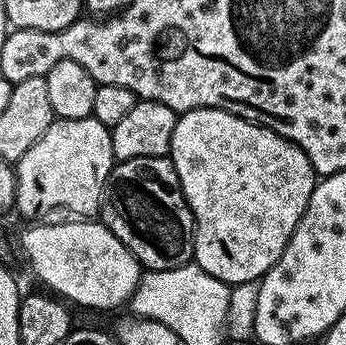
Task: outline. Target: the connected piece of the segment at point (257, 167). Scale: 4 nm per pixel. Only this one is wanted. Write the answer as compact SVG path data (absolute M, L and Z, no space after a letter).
M191 109L188 113L178 114L175 126L173 127L173 139L171 140L171 152L169 154L171 162L175 165L175 170L179 176L179 182L183 188L185 199L189 203L192 215L195 216L195 256L194 264L199 265L209 275L221 279L232 287L243 285L246 281L258 282L268 271L281 259L281 251L289 243L309 199L313 195L317 184L317 174L315 168L309 163L305 151L297 147L289 139L277 135L271 129L266 129L264 125L254 125L252 121L241 119L232 113L226 113L224 109Z

